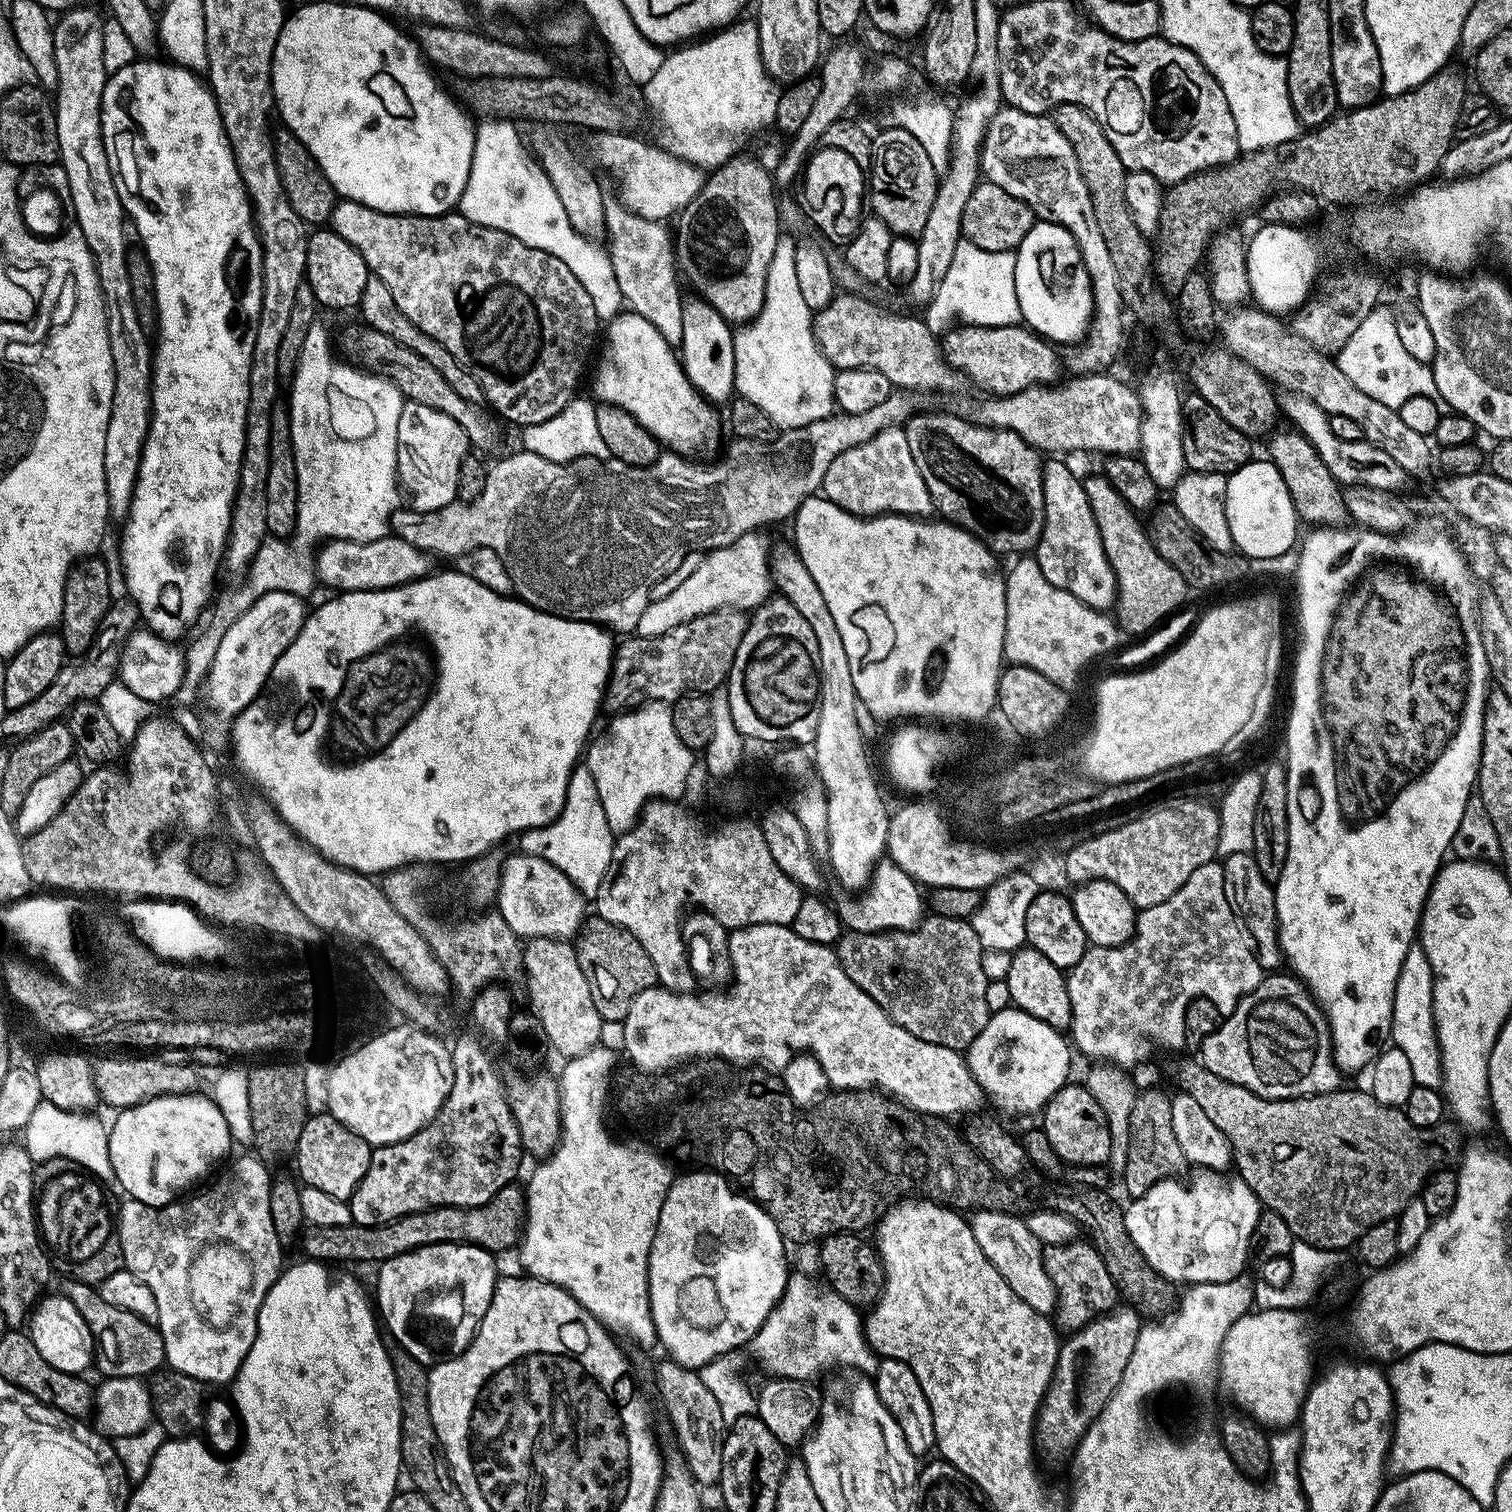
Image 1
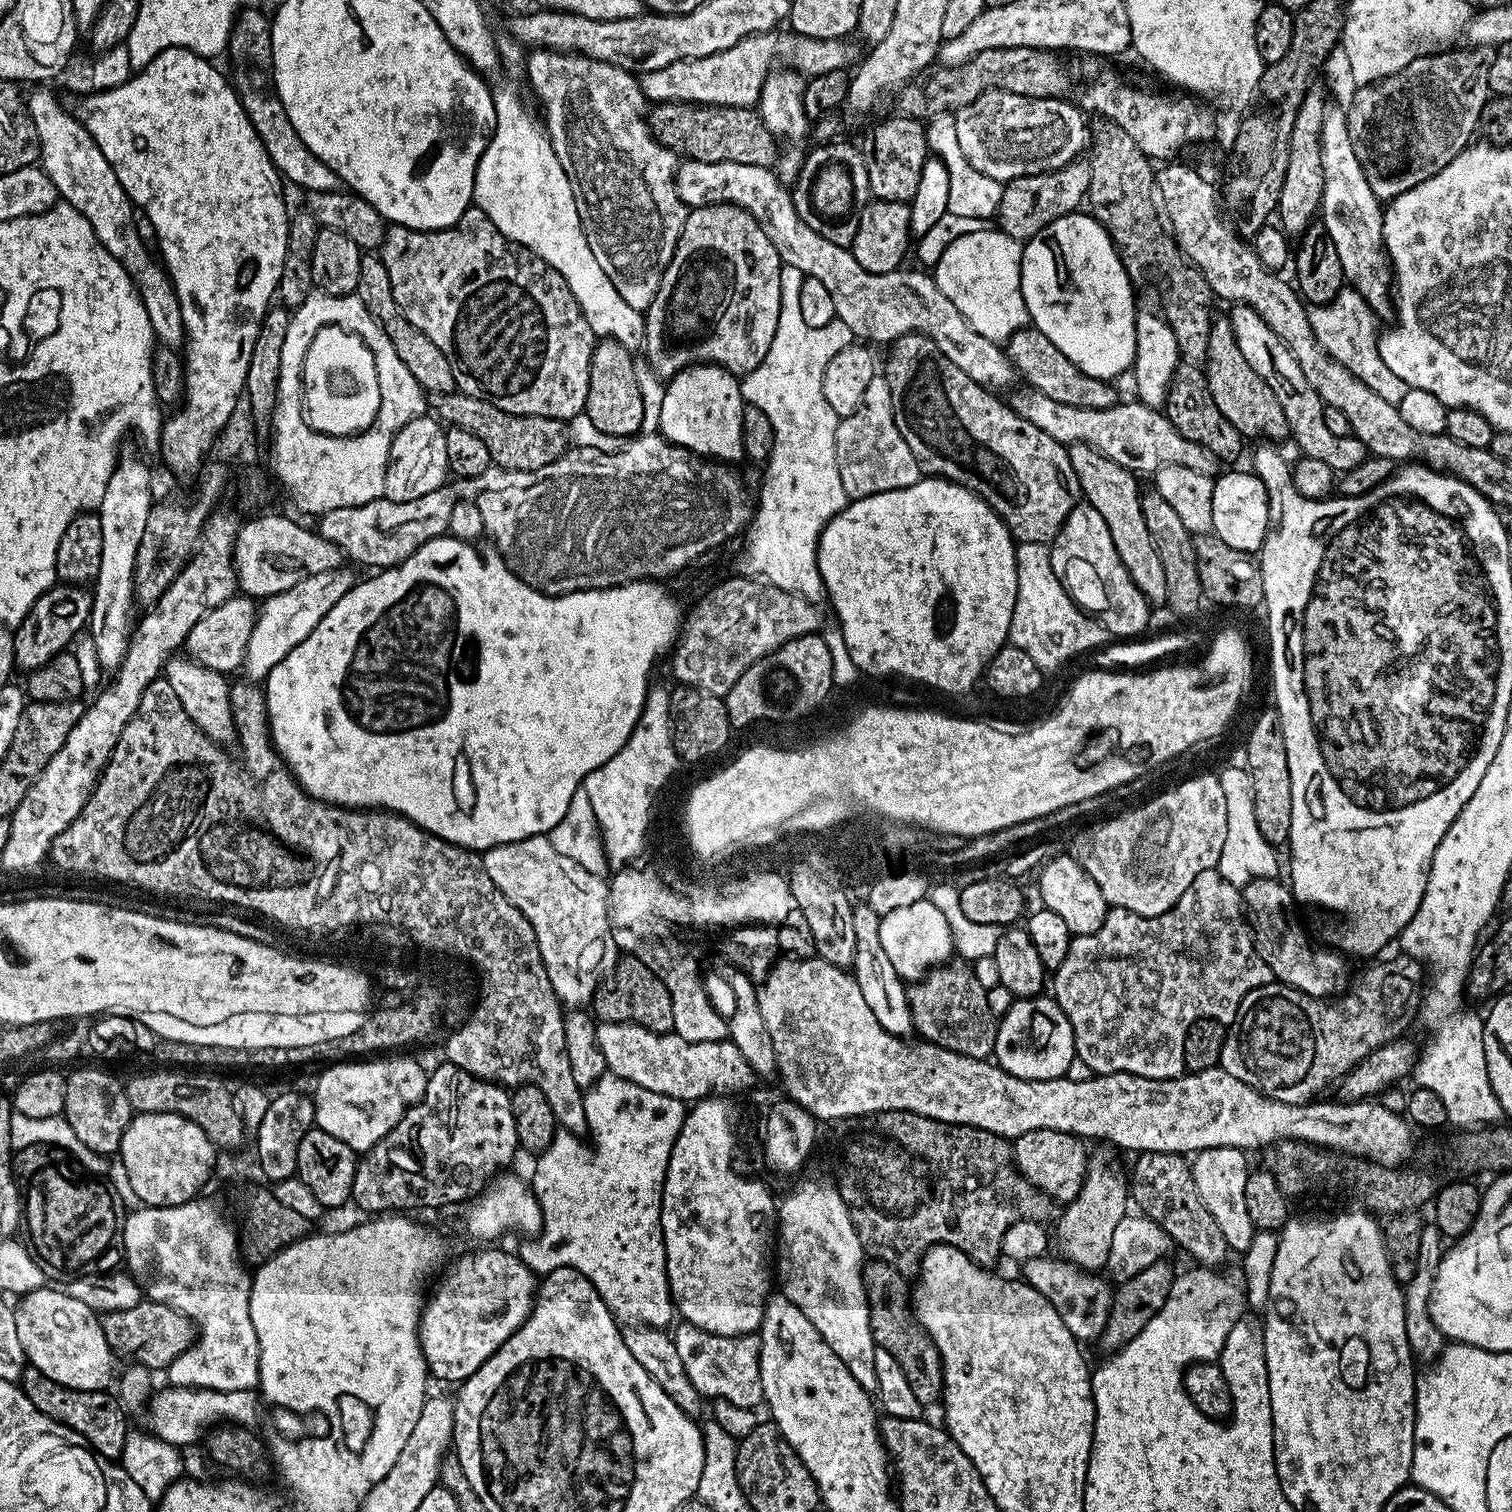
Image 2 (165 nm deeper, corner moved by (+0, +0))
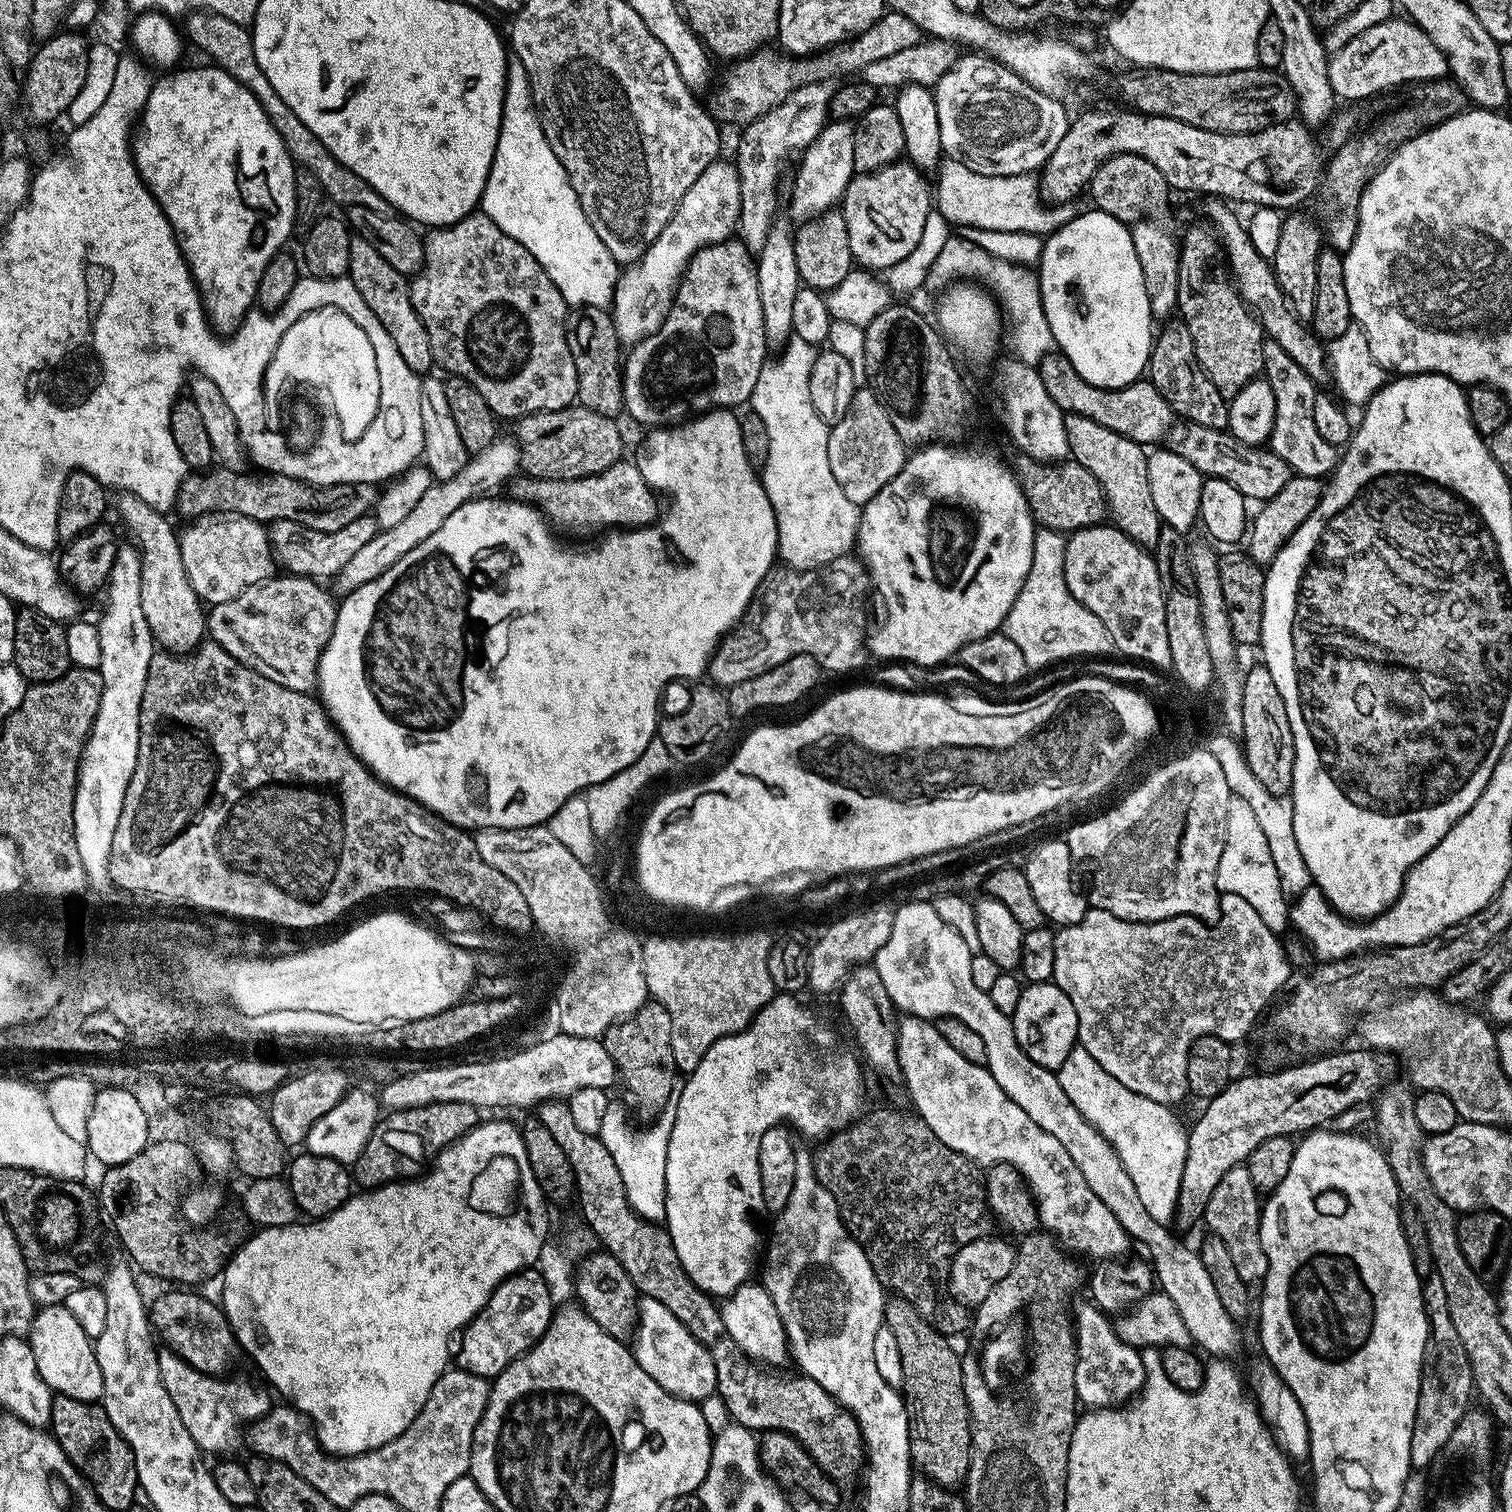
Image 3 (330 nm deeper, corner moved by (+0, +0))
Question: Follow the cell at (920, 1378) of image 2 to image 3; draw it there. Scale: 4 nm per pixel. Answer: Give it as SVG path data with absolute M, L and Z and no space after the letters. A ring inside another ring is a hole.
M893 1295L884 1302L883 1327L894 1333L898 1341L898 1350L902 1353L902 1378L904 1386L902 1395L908 1408L908 1436L912 1440L910 1454L912 1463L920 1468L925 1477L932 1483L949 1490L955 1489L955 1484L963 1485L968 1479L968 1467L972 1457L972 1439L970 1438L970 1406L962 1386L961 1353L956 1353L948 1345L949 1337L936 1328L929 1317L903 1297Z

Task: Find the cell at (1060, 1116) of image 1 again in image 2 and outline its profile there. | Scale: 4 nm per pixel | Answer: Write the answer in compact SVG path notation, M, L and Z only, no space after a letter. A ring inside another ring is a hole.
M1030 1130L1012 1140L1012 1159L1022 1176L1061 1205L1067 1206L1080 1193L1084 1175L1088 1172L1090 1152L1084 1149L1085 1141L1072 1132L1062 1130Z

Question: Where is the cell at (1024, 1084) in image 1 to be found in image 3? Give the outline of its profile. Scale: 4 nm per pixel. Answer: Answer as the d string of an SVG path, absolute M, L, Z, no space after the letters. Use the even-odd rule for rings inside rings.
M1053 982L1028 984L1022 998L1018 998L1018 1010L1011 1018L1022 1050L1026 1050L1026 1054L1038 1062L1038 1066L1059 1070L1070 1050L1077 1047L1078 1014L1074 1010L1074 1002L1070 1002L1067 993Z

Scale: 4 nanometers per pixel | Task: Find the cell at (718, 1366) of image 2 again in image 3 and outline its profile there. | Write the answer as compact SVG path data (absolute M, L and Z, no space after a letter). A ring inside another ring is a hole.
M640 1296L638 1300L638 1319L634 1333L634 1355L638 1366L662 1386L672 1396L681 1396L683 1400L702 1402L716 1392L716 1370L714 1358L686 1326L662 1302L649 1296Z

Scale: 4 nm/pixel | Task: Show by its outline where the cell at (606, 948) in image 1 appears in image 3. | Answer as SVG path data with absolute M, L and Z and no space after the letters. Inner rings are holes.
M649 1002L641 1006L633 1016L612 1025L602 1039L610 1058L614 1058L616 1063L619 1083L628 1087L637 1110L649 1117L659 1113L667 1105L664 1103L673 1099L677 1087L678 1069L672 1049L670 1014L666 1014L662 1005Z

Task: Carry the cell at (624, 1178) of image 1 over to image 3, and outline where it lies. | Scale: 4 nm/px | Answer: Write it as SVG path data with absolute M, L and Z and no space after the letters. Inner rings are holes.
M612 1102L608 1105L606 1119L602 1121L602 1130L598 1135L606 1150L610 1150L618 1166L618 1174L622 1174L622 1186L626 1186L628 1205L643 1220L660 1222L666 1214L666 1150L674 1118L671 1111L664 1110L655 1117L655 1120L656 1125L653 1128L648 1128L645 1132L631 1132L627 1114L616 1105L616 1102Z

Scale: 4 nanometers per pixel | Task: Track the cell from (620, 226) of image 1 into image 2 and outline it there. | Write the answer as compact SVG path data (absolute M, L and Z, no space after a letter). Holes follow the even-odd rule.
M551 48L529 51L527 64L528 80L544 107L542 123L574 190L574 202L578 206L586 242L598 266L606 270L606 278L614 282L614 290L622 294L631 308L643 314L648 311L650 302L654 302L654 294L658 294L660 279L674 254L690 211L676 189L678 157L652 135L640 81L625 68L582 56L579 52L554 52Z

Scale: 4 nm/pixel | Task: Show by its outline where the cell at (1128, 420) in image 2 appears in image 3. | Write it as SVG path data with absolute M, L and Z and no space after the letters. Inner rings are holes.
M1187 422L1177 423L1166 437L1167 451L1186 458L1186 462L1190 462L1190 466L1194 466L1194 470L1198 470L1201 476L1230 483L1248 502L1263 502L1274 498L1274 494L1278 494L1278 490L1290 482L1294 473L1285 460L1278 458L1278 454L1267 447L1255 448L1254 444L1238 442L1238 438L1222 428L1207 428Z

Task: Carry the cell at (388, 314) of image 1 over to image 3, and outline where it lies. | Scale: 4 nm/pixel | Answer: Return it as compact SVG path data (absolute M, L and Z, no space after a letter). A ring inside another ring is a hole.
M353 235L350 242L350 266L347 277L358 286L358 294L362 294L362 299L370 310L374 310L374 315L382 326L386 326L386 334L394 338L394 346L398 346L398 354L406 361L406 366L414 370L417 374L428 374L433 371L434 361L432 359L432 347L430 346L430 334L426 334L426 326L422 318L414 310L412 301L412 290L409 277L402 275L366 238Z

